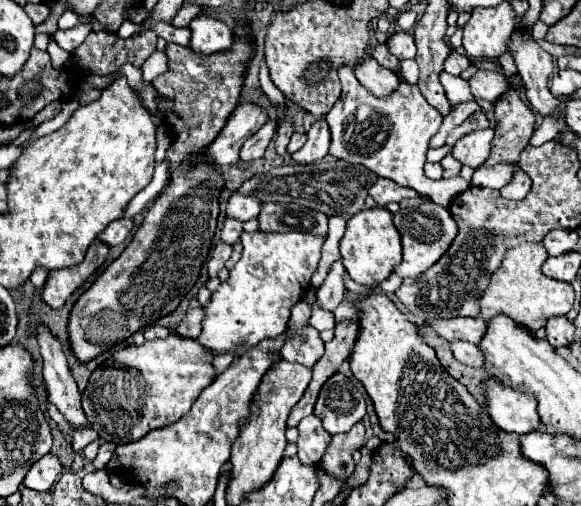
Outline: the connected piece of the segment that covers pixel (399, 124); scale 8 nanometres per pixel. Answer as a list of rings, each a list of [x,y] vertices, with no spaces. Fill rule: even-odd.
[[[343,67],[339,71],[341,71],[341,85],[343,85],[343,91],[339,97],[341,103],[337,103],[325,115],[331,127],[329,153],[347,163],[365,165],[371,171],[375,171],[379,177],[391,179],[403,187],[411,187],[421,195],[431,195],[433,203],[441,203],[443,207],[449,207],[451,199],[463,193],[469,187],[469,183],[463,181],[461,177],[447,179],[447,181],[445,179],[433,181],[423,173],[429,141],[439,131],[443,123],[443,115],[425,101],[416,84],[402,82],[393,93],[393,97],[377,99],[357,81],[351,67]],[[361,109],[365,113],[361,117],[365,119],[357,115],[361,113]]]

